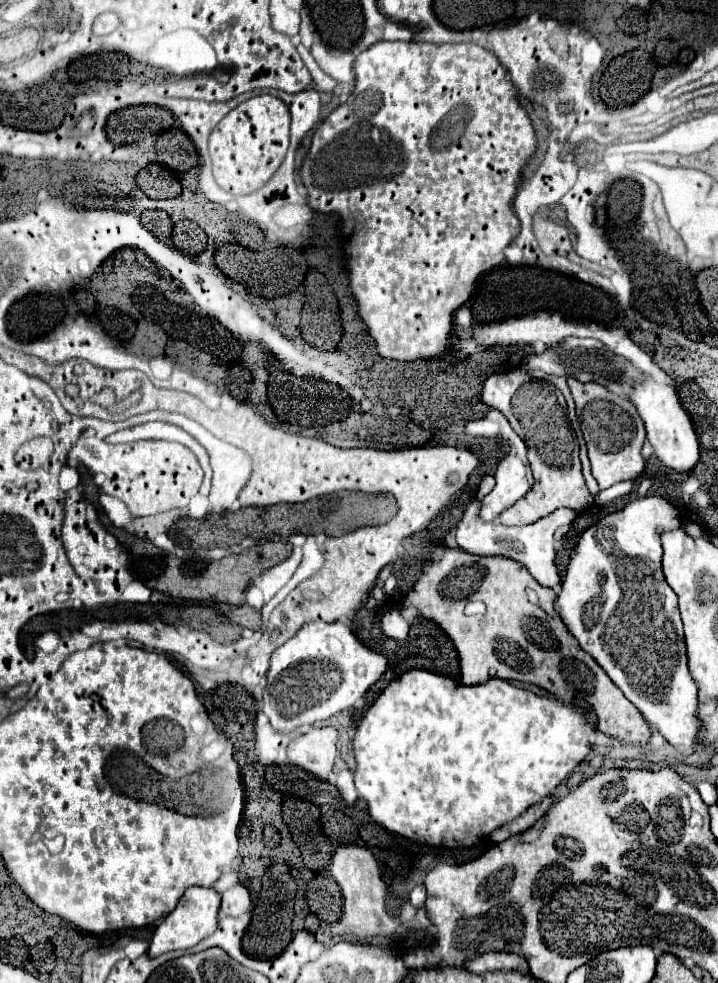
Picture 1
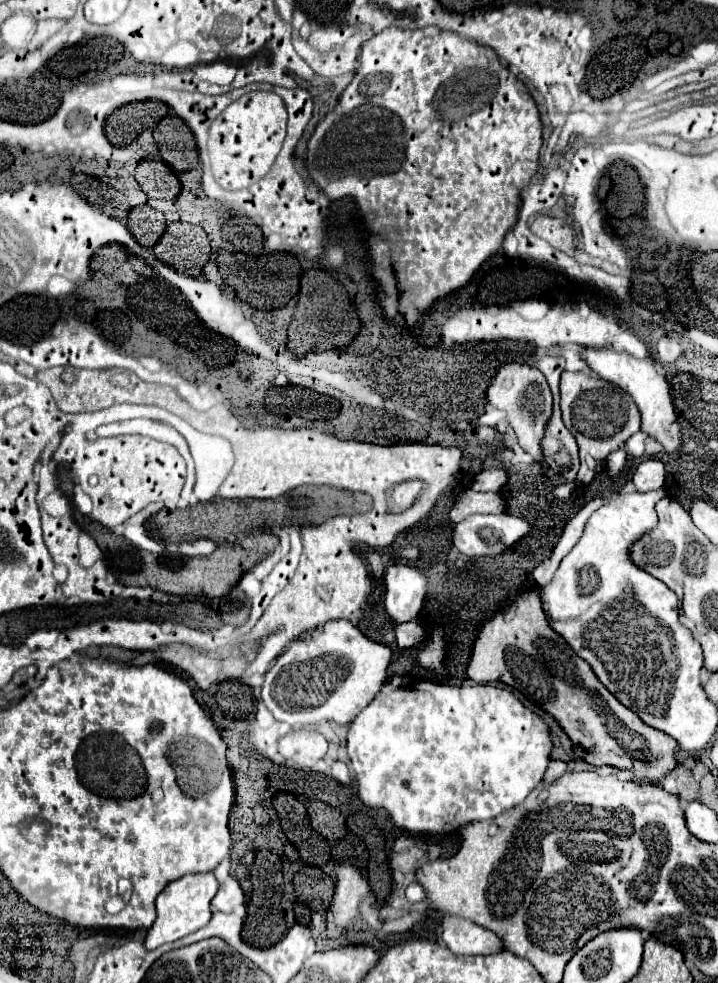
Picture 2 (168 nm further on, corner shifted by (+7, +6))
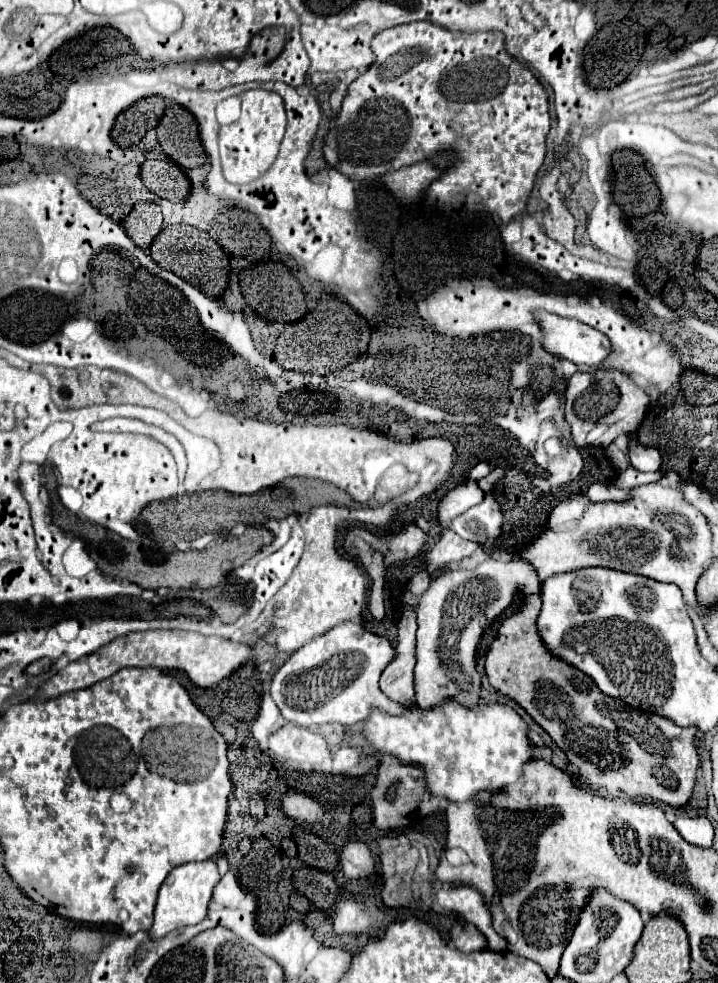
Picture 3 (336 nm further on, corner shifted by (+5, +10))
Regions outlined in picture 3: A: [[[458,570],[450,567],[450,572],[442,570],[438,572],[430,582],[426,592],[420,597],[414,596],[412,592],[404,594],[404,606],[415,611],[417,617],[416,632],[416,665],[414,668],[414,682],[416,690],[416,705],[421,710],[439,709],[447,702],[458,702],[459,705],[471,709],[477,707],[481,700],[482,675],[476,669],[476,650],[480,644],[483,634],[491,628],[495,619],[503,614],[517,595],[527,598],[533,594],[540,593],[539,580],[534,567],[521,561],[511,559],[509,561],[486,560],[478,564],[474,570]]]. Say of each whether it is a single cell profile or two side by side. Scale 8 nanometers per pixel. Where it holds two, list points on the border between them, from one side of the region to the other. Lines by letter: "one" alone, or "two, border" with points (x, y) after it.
A: one

